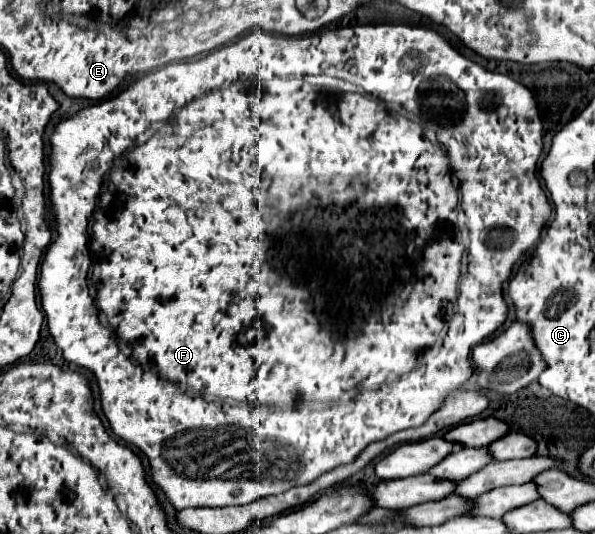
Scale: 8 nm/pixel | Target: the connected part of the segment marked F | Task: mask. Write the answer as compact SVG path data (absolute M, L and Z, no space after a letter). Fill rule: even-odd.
M352 25L352 27L334 27L334 29L322 29L322 31L318 31L318 33L312 33L312 35L300 35L300 37L272 37L272 35L268 35L268 33L264 33L264 31L262 31L262 29L254 29L254 31L252 31L252 33L250 33L250 35L246 35L246 37L242 37L242 39L238 39L238 41L236 41L236 43L230 43L230 45L224 45L224 47L220 47L220 49L216 49L216 51L204 51L204 53L198 53L198 55L194 55L194 57L188 57L188 59L182 59L182 61L172 61L172 63L166 63L166 65L162 65L162 69L156 69L156 71L152 71L152 73L149 73L149 71L144 71L144 73L142 73L142 74L145 74L145 73L146 73L146 75L140 75L140 77L138 77L138 79L136 79L136 81L134 81L134 83L130 83L130 85L128 85L128 87L126 87L126 89L122 89L122 91L120 91L120 93L116 93L116 95L112 95L112 97L110 97L110 99L104 99L104 101L100 101L100 103L96 103L96 105L90 105L90 107L84 107L84 109L80 109L80 111L78 111L78 113L76 113L76 115L72 115L72 117L68 117L68 119L64 119L64 121L60 121L60 123L58 123L58 125L56 125L56 129L54 129L54 133L52 133L52 135L50 135L50 175L48 175L48 183L50 183L50 205L48 205L48 209L50 209L50 213L52 213L52 217L54 217L54 221L56 221L56 231L58 231L58 237L56 237L56 239L54 239L54 241L52 241L52 243L50 243L50 245L48 245L48 249L46 249L46 255L44 255L44 261L42 261L42 265L40 265L40 281L38 281L38 289L40 289L40 295L42 295L42 309L44 309L44 313L46 313L46 317L48 317L48 323L50 323L50 325L48 325L48 329L50 329L50 335L52 335L52 337L54 337L54 343L56 343L56 345L58 345L58 347L60 347L60 349L62 349L62 355L64 355L64 359L66 359L66 361L70 361L70 363L76 363L76 365L84 365L84 367L88 367L88 369L90 369L90 371L92 371L92 373L94 373L94 375L96 375L96 379L98 379L98 385L100 385L100 393L102 393L102 407L104 407L104 415L106 415L106 417L108 417L108 421L110 421L110 427L112 427L112 431L114 431L114 433L116 433L116 435L118 435L118 437L120 437L120 439L124 439L124 441L126 441L126 443L130 443L130 445L132 445L132 447L138 447L138 449L140 449L140 451L142 451L142 453L144 453L144 455L146 455L146 457L148 457L148 461L150 461L150 467L152 467L152 479L154 479L154 483L156 483L156 485L158 485L158 487L160 487L160 489L162 489L162 491L164 491L164 493L166 493L166 497L168 497L168 499L170 499L170 503L172 503L172 505L174 505L174 507L176 507L176 509L178 509L178 511L180 511L180 509L186 509L186 507L226 507L226 505L248 505L248 503L250 503L250 501L256 501L256 499L260 499L260 497L270 497L270 495L278 495L278 493L284 493L284 491L288 491L288 489L292 489L292 487L300 487L300 485L310 485L310 483L312 483L312 481L316 481L316 479L318 479L318 477L320 477L320 475L324 475L324 473L328 473L328 471L332 471L332 469L336 469L336 467L340 467L340 465L346 465L346 463L352 463L352 461L354 461L354 457L358 457L358 453L362 453L362 451L364 451L364 449L366 449L366 447L368 447L368 445L370 445L370 443L374 443L374 441L382 441L382 439L386 439L386 437L390 437L390 435L394 435L394 433L398 433L398 431L402 431L402 429L410 429L410 427L420 427L420 425L424 425L424 423L426 423L426 421L428 421L428 419L430 419L430 415L432 415L432 413L436 413L436 411L438 411L438 409L440 409L440 407L442 407L442 403L444 403L444 399L446 399L446 397L448 397L448 395L450 395L450 393L452 393L452 391L456 391L456 389L458 389L458 387L462 387L462 383L466 383L466 381L468 381L468 379L470 379L470 377L472 377L472 375L474 375L474 371L476 371L476 367L474 367L474 363L472 363L472 349L474 349L474 347L476 347L476 345L478 345L478 343L482 343L482 341L484 341L484 339L486 339L486 337L490 337L490 335L492 335L492 333L494 333L494 331L496 331L496 329L498 329L498 327L502 327L502 325L504 325L504 321L506 321L506 319L508 319L508 303L506 303L506 301L504 301L504 295L502 295L502 283L504 283L504 281L508 281L508 279L510 279L510 275L512 275L512 267L514 267L514 263L516 263L516 261L518 261L518 259L520 259L520 257L522 257L522 255L524 255L524 253L526 253L526 251L528 251L528 249L530 249L530 247L532 247L532 245L534 245L534 243L536 243L536 241L538 241L538 237L540 237L540 233L542 233L542 229L544 229L544 225L546 225L546 221L548 221L548 217L550 217L550 211L552 211L552 209L550 209L550 203L548 203L548 197L546 197L546 193L544 193L544 191L542 191L542 187L540 187L540 183L538 183L538 179L536 179L536 161L538 161L538 157L540 157L540 153L542 153L542 137L540 137L540 129L542 129L542 121L540 121L540 113L538 113L538 107L536 107L536 101L534 101L534 97L532 97L532 93L530 93L530 89L528 89L528 87L524 87L524 85L520 85L520 83L516 83L516 81L514 81L514 79L510 79L510 77L508 77L508 75L500 75L500 73L492 73L492 71L486 71L486 69L484 69L484 67L480 67L480 65L478 65L478 63L474 63L474 61L470 61L470 59L466 59L466 57L462 57L462 55L460 55L460 53L458 53L458 51L456 51L456 49L452 49L452 47L450 47L450 43L448 43L448 41L446 41L446 39L444 39L444 37L440 37L440 35L438 35L438 33L437 33L437 32L436 32L436 31L435 31L435 30L434 30L434 31L433 31L433 29L431 29L431 28L424 28L424 27L420 27L420 26L418 26L418 27L416 27L416 28L412 28L412 27L416 27L416 26L410 26L410 25ZM298 73L318 73L318 75L320 75L320 73L334 73L334 77L340 77L340 79L344 79L344 81L350 81L350 83L354 83L354 85L358 85L358 87L362 87L362 89L364 89L364 91L366 91L366 93L368 93L368 95L372 95L372 97L366 97L366 95L362 95L362 93L342 93L342 91L340 91L340 93L328 93L328 91L322 91L322 89L318 89L318 87L312 87L312 85L308 85L308 83L304 83L304 81L298 81L298 79L274 79L274 81L268 81L268 79L272 79L272 77L298 77ZM206 91L210 91L210 92L209 92L209 93L207 93L207 94L205 94L205 95L204 95L204 97L203 97L203 98L200 98L200 99L196 99L196 100L205 100L205 105L199 105L199 104L196 104L196 103L197 103L197 101L193 101L193 102L191 102L191 103L188 103L188 105L186 105L186 101L190 101L190 99L194 99L194 97L200 97L200 95L202 95L202 93L206 93ZM384 101L392 101L392 103L398 103L398 105L402 105L402 107L404 107L404 109L410 109L410 111L412 111L412 113L416 113L416 111L418 111L418 107L419 107L419 103L422 103L422 101L424 101L424 103L422 103L422 105L424 105L424 111L426 111L426 113L418 113L418 115L412 115L412 113L398 113L398 111L396 111L396 109L398 109L398 107L394 107L394 105L386 105L386 103L384 103ZM154 121L162 121L162 123L160 123L160 127L158 127L158 129L156 129L156 131L154 131L154 133L152 133L152 135L150 135L150 137L148 137L148 139L146 139L146 141L144 141L144 143L142 143L142 145L136 145L136 139L138 139L138 137L144 137L144 133L146 133L146 131L148 131L148 129L150 129L150 127L152 127L152 123L154 123ZM422 121L428 121L428 125L430 125L430 123L436 123L436 125L430 125L430 127L434 127L434 133L436 133L436 137L438 137L438 139L440 139L440 137L442 137L442 127L444 127L444 123L446 123L446 125L450 125L450 121L452 121L452 123L454 123L454 125L458 125L458 131L454 131L454 141L458 141L458 143L464 143L464 147L462 147L462 149L460 149L460 155L466 155L466 195L464 195L464 199L462 199L462 207L464 207L464 211L466 211L466 217L468 217L468 229L470 229L470 239L472 239L472 245L470 245L470 247L468 247L468 253L466 253L466 257L464 257L464 251L466 251L466 245L464 245L464 241L462 241L462 235L458 235L458 191L456 191L456 187L454 187L454 185L452 185L452 169L450 169L450 161L448 161L448 159L450 159L450 157L448 157L448 151L446 151L446 147L442 147L442 145L436 145L436 143L434 143L434 145L432 145L432 141L430 141L430 139L428 139L428 137L426 137L426 133L424 133L424 123L422 123ZM126 145L136 145L136 147L132 147L132 151L130 151L130 153L128 153L128 155L126 155L126 193L118 193L118 185L114 185L114 181L110 181L110 171L108 171L108 175L106 175L106 177L104 177L104 173L106 173L106 169L110 169L110 161L114 161L114 157L118 157L118 153L126 153ZM86 241L90 241L90 253L92 253L92 271L90 271L90 285L92 285L92 287L94 287L94 289L96 289L96 293L94 293L94 301L96 301L96 307L98 307L98 309L100 309L100 311L102 311L102 313L104 313L104 315L106 315L106 319L108 319L108 327L110 327L110 329L102 329L102 325L100 325L100 321L98 321L98 313L94 313L94 301L90 301L90 293L88 293L88 289L86 289L86 273L88 273L88 267L90 267L90 253L86 253ZM114 335L116 335L116 337L118 337L118 339L120 339L120 343L124 343L124 345L128 345L128 347L130 347L130 349L132 349L132 353L130 353L130 357L128 357L128 356L126 356L126 355L125 355L125 354L123 354L123 353L122 353L122 352L121 352L121 350L120 350L120 347L119 347L119 343L118 343L118 341L117 341L117 340L116 340L116 338L115 338L115 336L114 336ZM440 339L442 339L442 347L440 347L440 351L436 351L436 353L430 353L430 355L424 355L424 353L426 353L426 351L428 351L428 349L430 349L430 347L432 347L432 345L434 345L434 343L436 343L436 341L440 341ZM138 365L142 365L142 367L148 367L148 369L152 369L152 371L154 371L154 373L156 373L156 375L158 375L158 377L162 377L162 379L166 379L166 381L170 381L170 383L174 383L174 385L166 385L166 381L158 381L158 377L154 377L154 373L142 373L142 369L138 369ZM238 425L242 425L242 433L246 433L246 437L250 437L250 441L246 441L246 437L242 437L242 441L238 441ZM250 473L254 473L254 477L258 477L258 481L238 481L238 477L250 477Z

